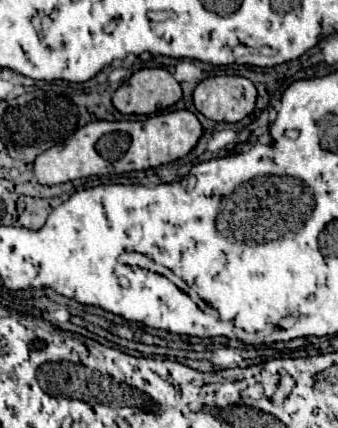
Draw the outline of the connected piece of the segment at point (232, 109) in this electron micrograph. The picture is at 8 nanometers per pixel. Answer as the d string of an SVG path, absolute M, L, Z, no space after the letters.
M212 76L194 88L194 106L214 122L240 122L252 114L256 86L242 76Z

